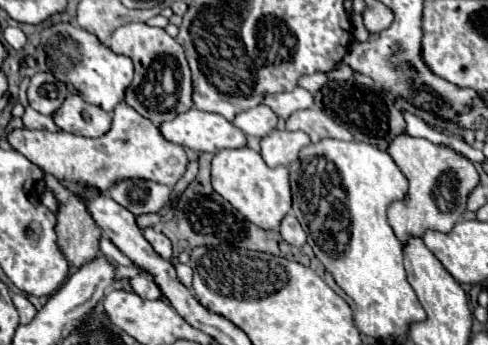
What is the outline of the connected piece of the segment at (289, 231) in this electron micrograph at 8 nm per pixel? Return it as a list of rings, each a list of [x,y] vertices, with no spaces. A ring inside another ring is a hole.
[[[292,213],[286,215],[286,219],[282,221],[282,227],[280,227],[278,231],[280,231],[280,235],[282,235],[290,245],[294,245],[294,247],[302,247],[302,245],[306,243],[306,233],[304,233],[304,229],[300,227],[298,219],[296,219]]]

